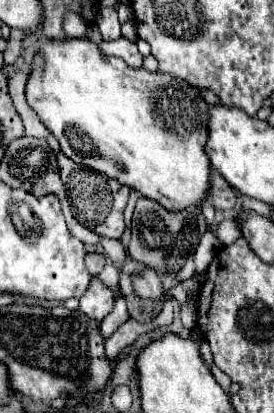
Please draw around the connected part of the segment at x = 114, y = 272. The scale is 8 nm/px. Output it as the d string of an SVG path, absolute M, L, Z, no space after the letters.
M108 262L102 272L95 278L99 278L112 291L119 290L119 271L111 263Z

